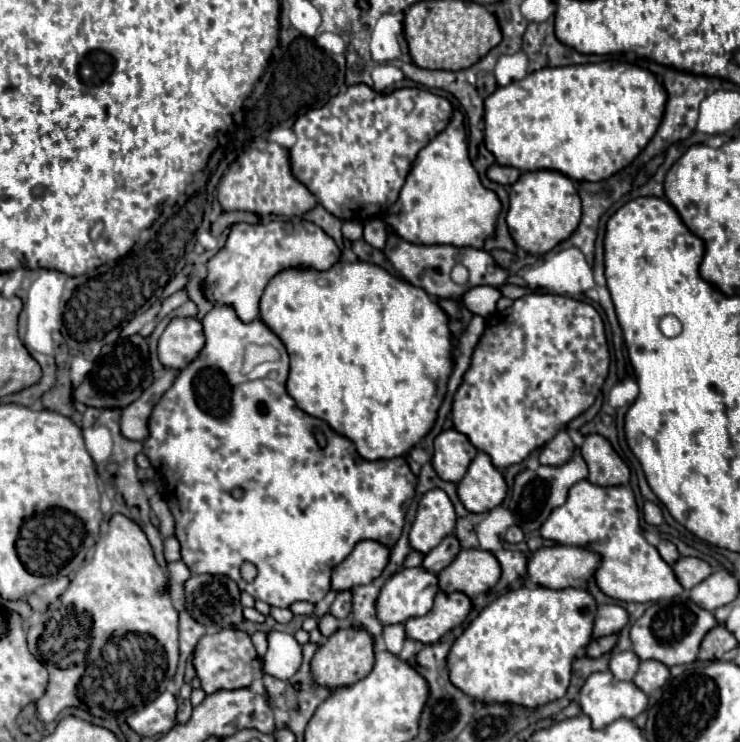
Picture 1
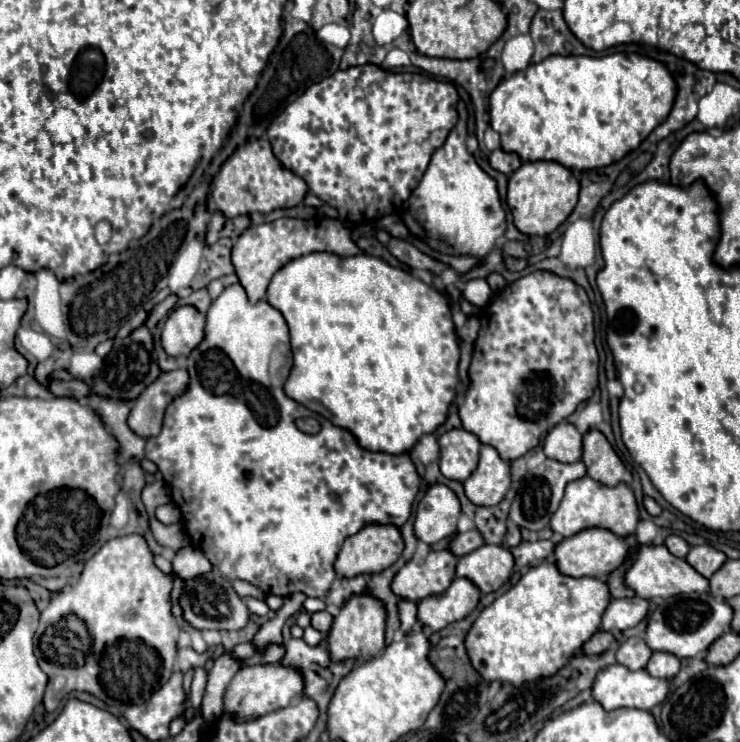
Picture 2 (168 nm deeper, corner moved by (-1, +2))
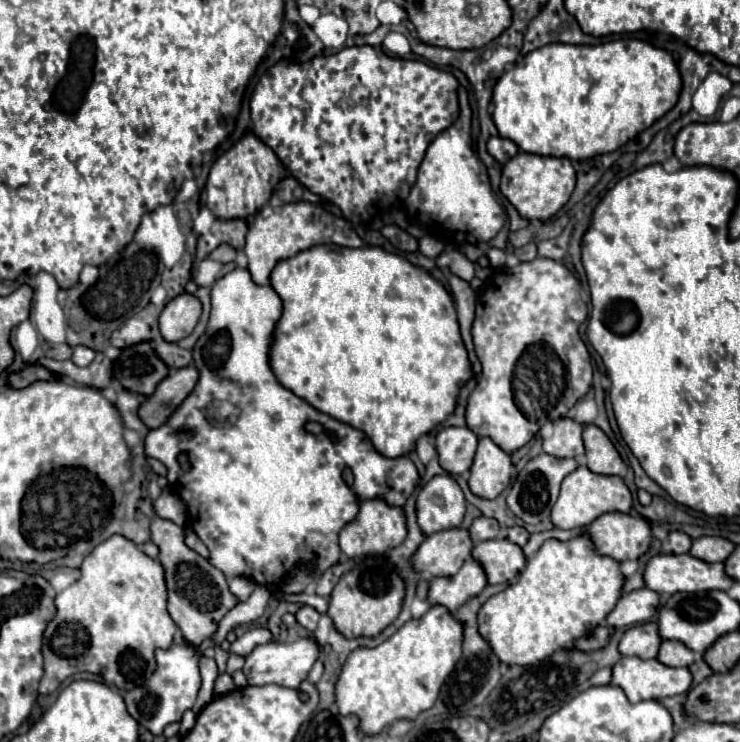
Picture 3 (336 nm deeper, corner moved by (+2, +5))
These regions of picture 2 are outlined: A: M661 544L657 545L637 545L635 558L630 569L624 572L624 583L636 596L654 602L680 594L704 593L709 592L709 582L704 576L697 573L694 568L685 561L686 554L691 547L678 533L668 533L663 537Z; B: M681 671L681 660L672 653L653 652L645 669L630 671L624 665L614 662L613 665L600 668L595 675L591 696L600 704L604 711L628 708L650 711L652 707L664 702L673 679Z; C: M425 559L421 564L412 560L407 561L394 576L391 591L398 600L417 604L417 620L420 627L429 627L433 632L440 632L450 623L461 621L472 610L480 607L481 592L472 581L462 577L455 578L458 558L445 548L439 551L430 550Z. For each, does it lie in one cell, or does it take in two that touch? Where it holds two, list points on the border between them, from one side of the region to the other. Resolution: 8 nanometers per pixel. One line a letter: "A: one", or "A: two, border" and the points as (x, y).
A: two, border (661, 543), (675, 556), (684, 558)
B: two, border (644, 670), (652, 676), (665, 678), (670, 683)
C: two, border (455, 578), (442, 592), (428, 595), (416, 603)

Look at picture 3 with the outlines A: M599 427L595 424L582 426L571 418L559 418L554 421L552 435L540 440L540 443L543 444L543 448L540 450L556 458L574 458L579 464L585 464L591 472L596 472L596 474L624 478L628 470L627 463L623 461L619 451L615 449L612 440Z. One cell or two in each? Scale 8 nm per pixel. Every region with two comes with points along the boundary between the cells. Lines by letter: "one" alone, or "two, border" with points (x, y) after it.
A: two, border (583, 426), (581, 439), (585, 463)

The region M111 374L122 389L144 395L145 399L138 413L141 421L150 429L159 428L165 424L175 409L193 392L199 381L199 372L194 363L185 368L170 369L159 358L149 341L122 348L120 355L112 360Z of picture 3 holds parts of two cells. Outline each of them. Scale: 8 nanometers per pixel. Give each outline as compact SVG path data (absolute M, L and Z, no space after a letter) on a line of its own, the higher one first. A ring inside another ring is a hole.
M149 341L122 348L111 366L111 374L122 389L145 398L155 393L157 385L168 376L169 371L169 366L159 358Z
M194 363L185 368L170 369L155 393L144 399L138 410L139 418L150 429L159 428L172 416L177 409L193 392L199 381L199 372Z

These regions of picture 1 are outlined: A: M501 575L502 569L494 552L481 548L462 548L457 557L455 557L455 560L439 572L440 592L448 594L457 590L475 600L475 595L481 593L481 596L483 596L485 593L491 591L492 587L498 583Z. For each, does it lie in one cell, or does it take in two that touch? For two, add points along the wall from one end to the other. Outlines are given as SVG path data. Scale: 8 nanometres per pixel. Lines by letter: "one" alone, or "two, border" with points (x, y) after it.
A: one

